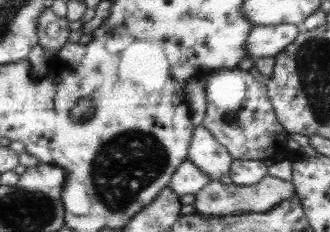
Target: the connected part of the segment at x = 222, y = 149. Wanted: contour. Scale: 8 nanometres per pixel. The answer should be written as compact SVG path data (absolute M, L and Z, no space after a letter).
M204 125L196 127L187 159L202 172L208 173L213 180L220 180L223 175L229 174L233 161L226 147Z

